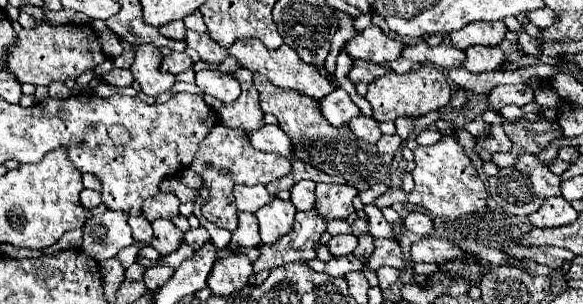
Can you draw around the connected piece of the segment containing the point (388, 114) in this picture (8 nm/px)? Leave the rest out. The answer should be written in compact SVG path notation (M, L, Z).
M422 66L418 70L410 70L406 74L394 74L394 72L386 72L384 76L378 76L378 80L368 84L368 92L366 92L366 100L372 106L372 118L376 118L378 122L394 122L400 116L424 116L432 110L438 110L442 106L446 106L450 102L450 84L444 80L444 74L432 66Z

